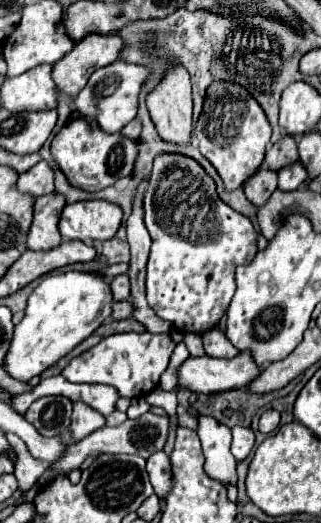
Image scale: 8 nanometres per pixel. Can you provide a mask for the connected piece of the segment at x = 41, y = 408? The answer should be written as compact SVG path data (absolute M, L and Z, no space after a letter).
M49 396L35 400L25 412L25 420L31 422L41 436L57 436L69 428L71 402L69 398Z

